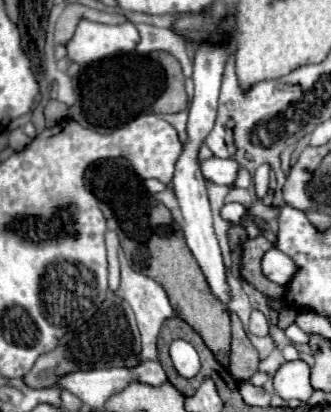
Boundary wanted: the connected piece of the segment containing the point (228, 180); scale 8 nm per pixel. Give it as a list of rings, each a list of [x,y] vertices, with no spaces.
[[[209,158],[205,162],[201,162],[201,172],[203,178],[211,180],[213,184],[221,184],[221,186],[235,186],[237,180],[237,172],[239,172],[239,164],[233,158]]]

